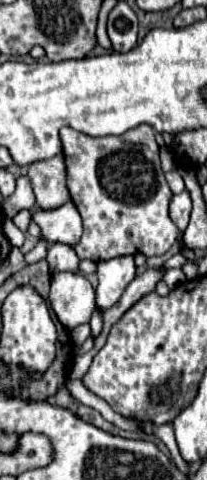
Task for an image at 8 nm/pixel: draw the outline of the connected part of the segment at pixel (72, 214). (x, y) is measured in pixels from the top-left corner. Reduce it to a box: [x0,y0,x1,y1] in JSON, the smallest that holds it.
[33,200,83,246]

